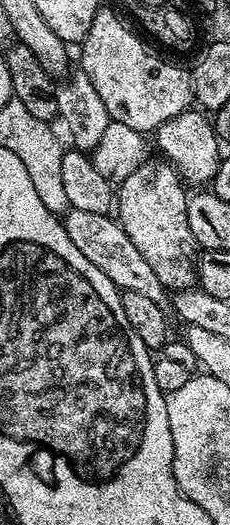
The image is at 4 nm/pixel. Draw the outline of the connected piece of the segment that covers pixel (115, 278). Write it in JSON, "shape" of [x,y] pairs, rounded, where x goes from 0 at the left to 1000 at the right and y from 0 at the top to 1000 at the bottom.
{"shape":[[[309,398],[274,411],[287,444],[304,444],[304,459],[322,459],[322,469],[374,488],[374,497],[409,497],[461,528],[526,554],[578,554],[622,558],[652,566],[652,573],[709,579],[722,570],[722,549],[704,535],[687,535],[670,512],[652,512],[652,503],[635,499],[635,490],[600,482],[583,459],[548,451],[535,432],[483,408],[374,406],[374,398]]]}

